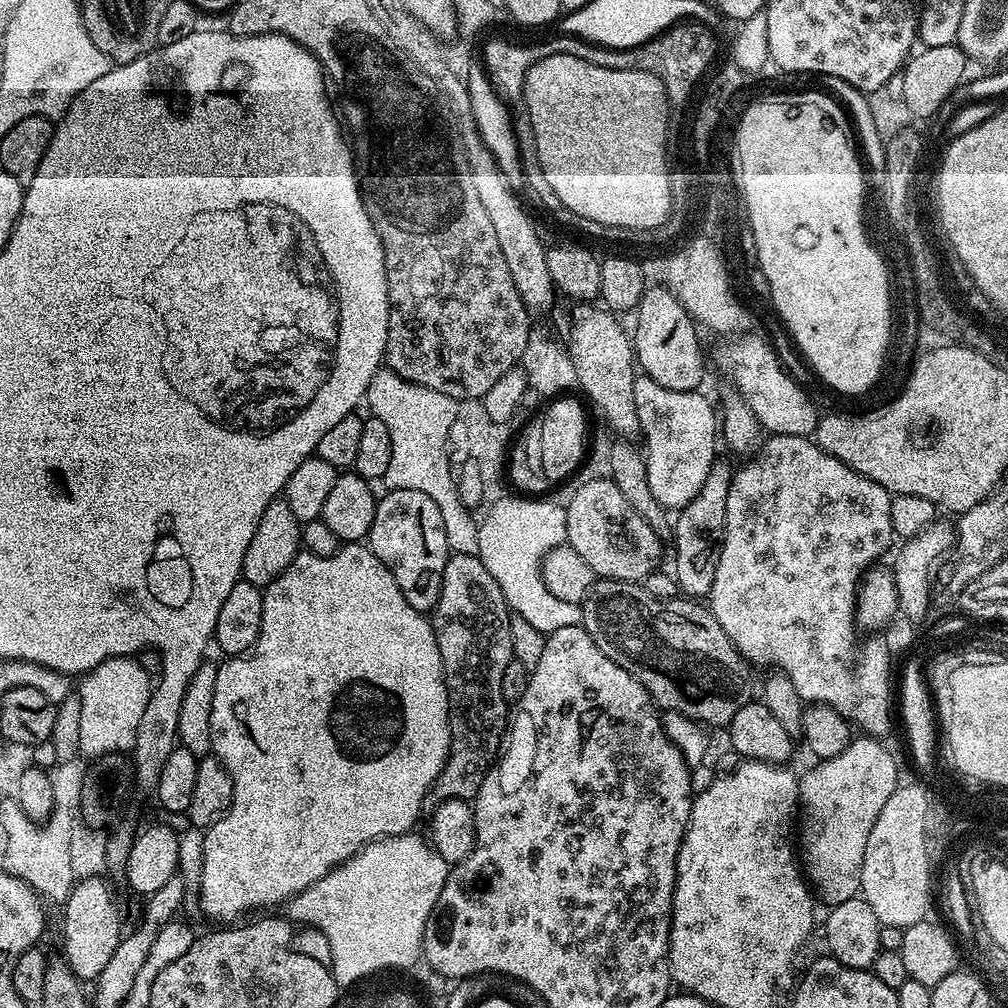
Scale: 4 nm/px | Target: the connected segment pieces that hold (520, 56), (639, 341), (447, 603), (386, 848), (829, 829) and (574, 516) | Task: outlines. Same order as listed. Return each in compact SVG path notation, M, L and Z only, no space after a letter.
M679 22L664 29L660 35L653 36L646 43L635 44L632 48L601 47L598 44L588 43L578 36L557 35L550 37L549 40L540 40L537 44L507 44L504 40L490 41L485 46L484 58L482 57L483 69L488 75L489 82L500 84L500 92L504 92L504 96L516 96L516 88L524 88L524 79L530 66L534 66L534 62L554 54L570 54L571 56L581 56L582 59L594 66L606 66L610 70L642 70L654 74L662 82L664 89L672 92L672 100L684 100L684 92L688 92L688 84L692 84L692 80L696 80L696 72L700 72L700 68L704 68L704 60L708 60L708 52L712 52L712 40L708 40L708 32L704 32L704 28L683 28Z
M645 287L639 308L635 309L634 360L658 386L675 392L694 392L704 380L704 356L700 353L698 325L682 306L680 297L669 287Z
M449 555L444 573L440 597L430 613L434 638L438 642L438 654L442 654L444 681L448 691L448 725L450 726L450 750L444 768L438 774L430 793L433 801L466 800L473 801L486 778L486 774L496 763L501 751L502 741L510 723L510 704L502 698L502 673L514 659L510 642L510 622L512 616L498 582L486 570L479 555Z
M417 834L387 836L384 840L374 840L371 844L364 845L364 847L361 848L356 855L351 856L346 863L338 865L337 868L325 874L318 882L314 882L309 888L302 890L297 896L287 901L286 909L288 908L288 912L286 911L286 916L289 921L297 922L296 920L301 920L299 922L301 925L309 928L317 928L326 936L327 941L330 942L330 954L332 955L330 967L332 977L335 978L337 985L339 985L341 989L351 989L348 988L351 984L356 984L359 980L364 980L367 976L372 976L375 972L382 971L383 968L408 968L415 960L419 961L421 959L426 922L438 902L438 894L442 894L442 886L446 882L450 866L436 853L435 848L425 840L425 837L423 840L422 837L416 835Z
M867 734L857 735L846 746L846 750L842 750L842 754L838 754L834 758L829 760L822 760L813 763L813 768L809 770L805 776L799 777L800 782L800 803L798 805L799 811L802 813L802 819L798 824L798 848L802 853L802 871L811 887L814 889L815 895L820 896L825 900L828 906L834 904L841 904L847 900L857 899L858 893L861 891L860 883L862 882L862 864L865 857L867 838L870 837L870 830L874 827L874 822L878 819L878 814L881 813L882 808L886 806L886 802L890 801L890 798L898 790L898 784L896 784L896 760L883 748L881 741L875 736Z
M611 478L603 479L586 481L566 503L566 542L578 550L597 577L642 582L657 571L661 537L622 498L622 490L618 490L615 482Z

